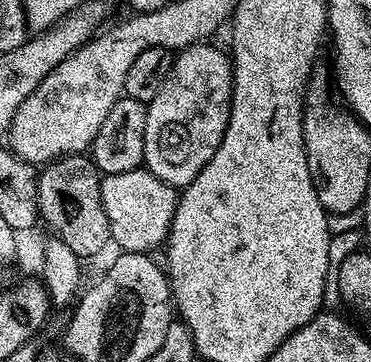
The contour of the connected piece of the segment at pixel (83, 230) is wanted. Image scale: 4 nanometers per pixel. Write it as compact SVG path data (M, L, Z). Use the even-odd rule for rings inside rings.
M84 154L64 156L43 165L42 176L48 180L76 180L65 190L61 200L52 200L46 204L46 220L48 216L53 230L56 231L53 233L59 240L66 242L66 246L70 246L76 256L87 258L98 255L110 244L112 231L106 218L106 210L102 210L100 185L96 181L96 165Z

